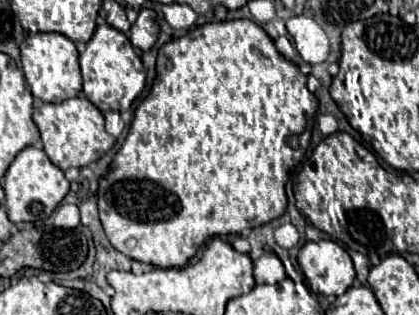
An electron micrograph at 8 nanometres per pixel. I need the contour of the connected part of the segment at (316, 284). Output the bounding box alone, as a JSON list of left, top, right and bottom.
[297,239,355,295]

